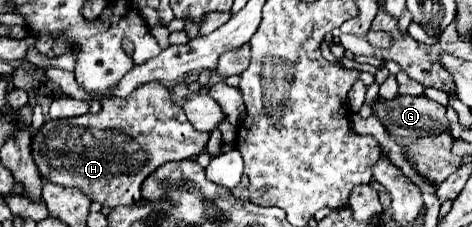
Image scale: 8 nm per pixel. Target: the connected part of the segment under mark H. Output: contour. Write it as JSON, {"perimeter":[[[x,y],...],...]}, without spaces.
{"perimeter":[[[42,68],[45,76],[57,84],[61,91],[77,100],[97,100],[101,102],[99,114],[85,114],[77,118],[67,120],[49,120],[43,124],[43,128],[33,136],[33,158],[43,178],[51,180],[59,186],[71,186],[81,188],[93,202],[99,202],[107,208],[127,206],[141,200],[141,184],[143,180],[157,170],[161,164],[171,160],[185,160],[195,154],[199,154],[209,140],[209,134],[197,132],[181,106],[177,106],[171,98],[171,90],[167,90],[161,82],[149,82],[139,86],[131,96],[127,98],[106,98],[99,93],[85,91],[78,85],[74,73],[59,68]]]}

